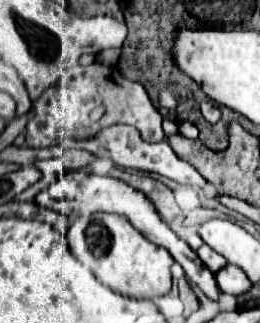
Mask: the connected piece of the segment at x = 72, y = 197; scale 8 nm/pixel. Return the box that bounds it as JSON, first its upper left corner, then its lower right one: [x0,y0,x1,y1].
[35,171,221,301]

